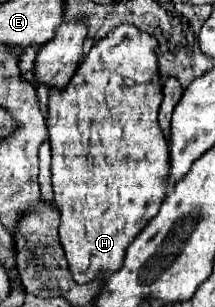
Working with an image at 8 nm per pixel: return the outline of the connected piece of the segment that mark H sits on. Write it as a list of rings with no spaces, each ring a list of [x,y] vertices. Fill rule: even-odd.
[[[122,22],[118,28],[110,30],[104,38],[100,38],[88,54],[84,54],[82,64],[78,64],[78,72],[74,72],[70,84],[66,88],[50,88],[48,92],[48,112],[46,112],[46,124],[50,134],[50,148],[52,148],[52,188],[54,188],[54,202],[60,210],[60,244],[66,252],[66,260],[70,266],[70,272],[76,282],[84,284],[94,280],[98,274],[110,274],[116,272],[122,262],[128,244],[134,240],[134,236],[158,214],[158,208],[166,196],[166,172],[170,168],[168,164],[168,142],[166,136],[158,124],[158,108],[162,102],[162,78],[158,76],[158,40],[150,36],[148,32],[138,30],[134,24]]]

